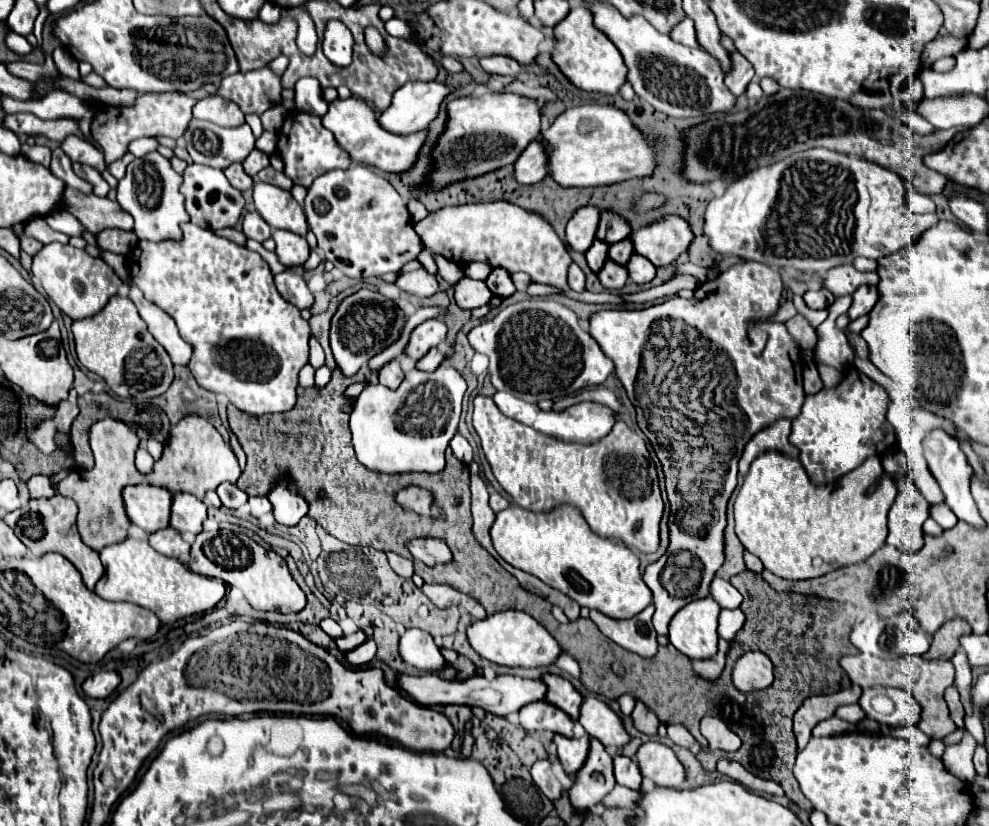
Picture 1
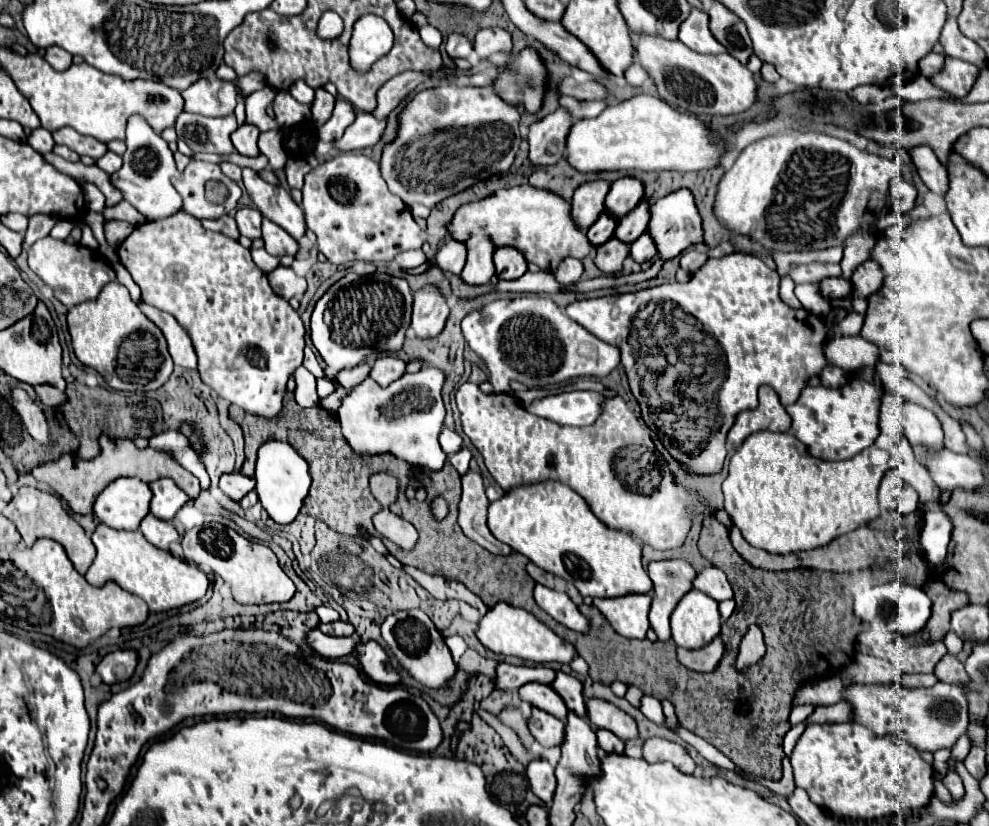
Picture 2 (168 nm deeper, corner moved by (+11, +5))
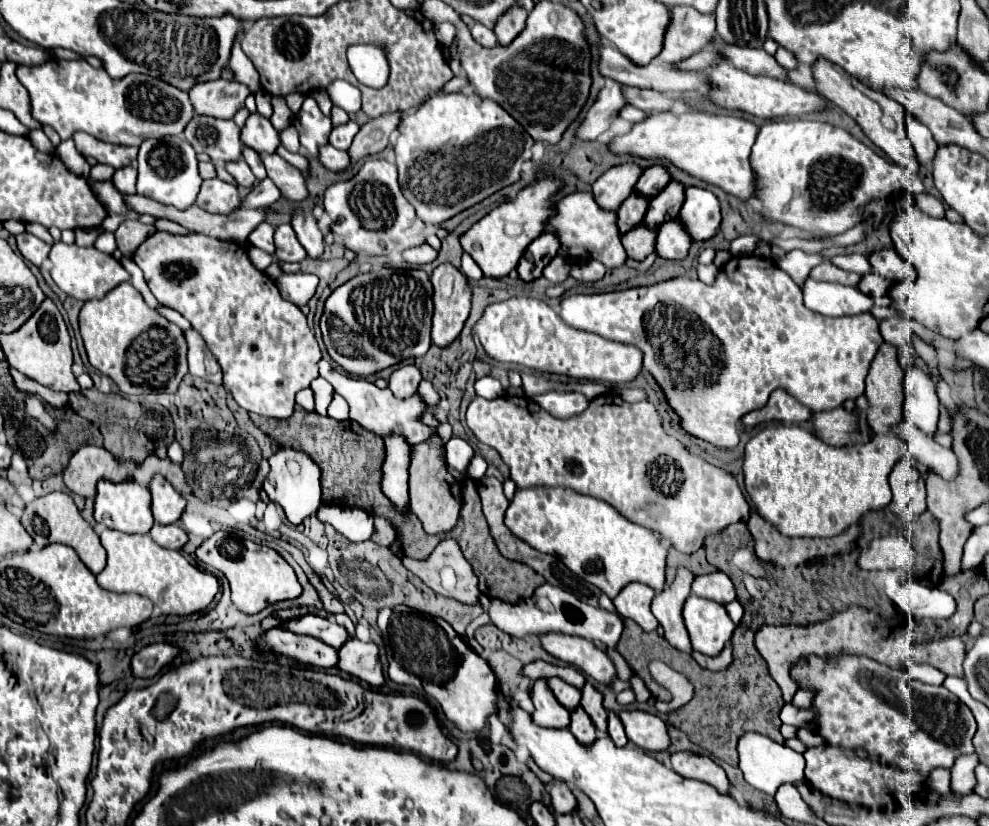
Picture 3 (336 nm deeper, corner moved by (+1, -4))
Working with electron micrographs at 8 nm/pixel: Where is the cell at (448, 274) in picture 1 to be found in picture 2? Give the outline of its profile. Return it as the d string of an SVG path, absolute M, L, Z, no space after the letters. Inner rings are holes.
M340 153L330 161L316 165L304 177L302 187L302 211L306 215L306 227L314 231L318 251L326 255L326 259L334 265L346 265L352 261L392 261L398 253L420 249L424 245L422 229L414 223L410 209L386 187L384 179L380 177L380 167L372 159L362 153Z

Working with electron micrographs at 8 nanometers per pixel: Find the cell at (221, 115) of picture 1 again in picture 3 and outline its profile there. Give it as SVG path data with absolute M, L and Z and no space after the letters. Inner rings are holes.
M220 78L212 82L200 82L192 86L188 94L198 114L232 118L240 108L244 108L244 100L250 96L250 90L242 82Z

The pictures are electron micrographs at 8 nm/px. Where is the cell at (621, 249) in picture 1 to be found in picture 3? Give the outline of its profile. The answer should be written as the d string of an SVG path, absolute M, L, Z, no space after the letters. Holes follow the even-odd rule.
M672 180L658 196L652 198L644 222L648 222L650 228L658 228L660 224L664 224L664 220L676 218L680 214L682 204L684 204L684 184Z

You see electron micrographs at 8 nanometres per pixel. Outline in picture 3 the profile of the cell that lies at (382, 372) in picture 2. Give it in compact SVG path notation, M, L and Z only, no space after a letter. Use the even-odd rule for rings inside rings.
M402 366L398 368L390 380L388 380L388 388L398 396L398 398L408 398L414 396L418 392L418 384L422 380L422 374L416 366Z

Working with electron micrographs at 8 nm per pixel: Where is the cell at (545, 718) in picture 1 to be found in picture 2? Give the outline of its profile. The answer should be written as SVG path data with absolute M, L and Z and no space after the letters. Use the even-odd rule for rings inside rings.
M528 683L526 687L520 687L520 699L530 703L532 707L538 707L538 709L554 715L560 721L564 721L568 717L568 707L562 703L562 697L556 695L556 691L552 691L552 687L548 687L548 685Z

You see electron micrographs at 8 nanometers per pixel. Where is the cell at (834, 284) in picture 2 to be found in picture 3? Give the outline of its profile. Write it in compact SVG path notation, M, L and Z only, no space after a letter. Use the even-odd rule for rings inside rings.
M866 274L862 280L860 280L860 284L858 284L858 288L862 290L862 292L868 292L870 296L876 296L876 292L880 290L880 294L888 294L888 286L890 286L892 282L888 282L886 278L880 278L878 274Z

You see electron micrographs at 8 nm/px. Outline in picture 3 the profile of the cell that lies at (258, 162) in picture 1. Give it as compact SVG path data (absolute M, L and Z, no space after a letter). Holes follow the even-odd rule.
M256 112L256 114L248 116L248 120L242 128L242 142L260 154L262 152L272 154L278 148L280 138L278 138L278 130L272 126L272 122Z

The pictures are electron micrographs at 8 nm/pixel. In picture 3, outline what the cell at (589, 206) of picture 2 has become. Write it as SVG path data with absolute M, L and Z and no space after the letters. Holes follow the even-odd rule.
M620 164L606 170L592 186L592 192L604 208L618 208L634 190L644 170L638 164Z

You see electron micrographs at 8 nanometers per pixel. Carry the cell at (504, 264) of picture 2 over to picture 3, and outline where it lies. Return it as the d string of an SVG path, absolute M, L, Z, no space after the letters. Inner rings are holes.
M546 230L540 234L524 252L520 264L518 264L518 274L522 280L536 280L542 276L544 266L558 254L560 250L560 240L554 230Z

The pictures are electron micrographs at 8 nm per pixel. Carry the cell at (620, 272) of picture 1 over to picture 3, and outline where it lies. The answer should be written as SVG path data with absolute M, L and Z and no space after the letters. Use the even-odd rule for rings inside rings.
M646 224L634 226L630 232L626 232L622 236L626 254L630 258L634 258L634 260L644 260L648 254L654 252L654 248L656 248L656 236L658 236L658 232L652 230L652 228L648 228Z

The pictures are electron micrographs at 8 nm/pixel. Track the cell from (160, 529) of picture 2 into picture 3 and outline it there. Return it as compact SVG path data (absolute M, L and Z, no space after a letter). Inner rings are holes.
M154 524L150 534L152 534L156 544L160 544L164 548L170 548L170 550L180 550L188 540L186 532L178 524L168 524L168 526Z

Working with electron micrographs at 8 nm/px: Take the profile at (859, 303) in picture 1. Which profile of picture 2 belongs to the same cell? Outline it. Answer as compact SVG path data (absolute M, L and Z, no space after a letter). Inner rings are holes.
M868 259L854 271L850 283L852 283L852 297L868 299L882 287L882 271L876 263L870 263Z

